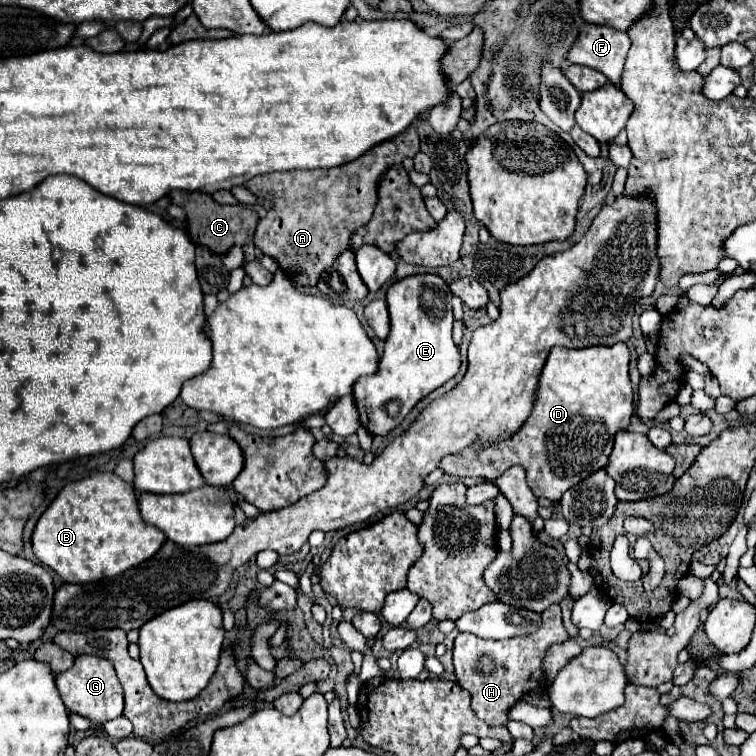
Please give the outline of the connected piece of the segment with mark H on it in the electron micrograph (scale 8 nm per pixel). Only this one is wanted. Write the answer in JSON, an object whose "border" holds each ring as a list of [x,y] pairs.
{"border":[[[551,605],[541,613],[541,627],[539,631],[535,631],[535,635],[493,641],[475,637],[471,633],[459,633],[453,647],[453,665],[457,683],[471,693],[471,707],[475,715],[487,725],[505,725],[507,711],[523,697],[523,693],[541,689],[543,685],[541,663],[547,647],[567,639],[569,633],[563,627],[559,605]]]}

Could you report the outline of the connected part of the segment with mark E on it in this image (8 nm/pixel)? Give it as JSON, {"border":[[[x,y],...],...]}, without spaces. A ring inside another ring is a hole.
{"border":[[[411,275],[395,281],[387,291],[391,331],[385,339],[385,351],[379,361],[379,371],[373,377],[363,377],[353,387],[355,405],[361,425],[379,437],[387,437],[397,429],[409,411],[431,391],[439,389],[459,373],[461,355],[451,337],[453,311],[451,291],[439,275]]]}

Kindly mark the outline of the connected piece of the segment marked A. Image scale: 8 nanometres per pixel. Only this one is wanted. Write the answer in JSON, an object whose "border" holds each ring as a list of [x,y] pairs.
{"border":[[[413,123],[403,133],[387,139],[351,163],[335,169],[283,171],[253,177],[245,183],[261,199],[271,199],[275,207],[259,221],[255,245],[263,255],[273,257],[281,269],[291,273],[297,287],[317,287],[321,273],[331,267],[339,253],[351,249],[351,233],[365,225],[377,203],[379,177],[393,165],[419,153],[419,133]]]}

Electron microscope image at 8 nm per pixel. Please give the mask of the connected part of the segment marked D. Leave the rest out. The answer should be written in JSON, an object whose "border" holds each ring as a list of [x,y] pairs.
{"border":[[[625,343],[613,347],[597,345],[587,349],[553,347],[539,379],[535,407],[529,419],[523,423],[523,427],[515,431],[511,437],[503,439],[501,443],[481,445],[479,441],[475,441],[475,445],[467,447],[467,451],[447,455],[447,459],[439,463],[439,469],[445,475],[457,479],[495,481],[511,465],[521,465],[527,471],[527,481],[531,491],[537,497],[545,497],[557,503],[567,489],[571,489],[587,475],[607,465],[609,455],[613,451],[613,437],[617,431],[629,427],[631,415],[633,415],[633,387],[629,381],[629,349]]]}

